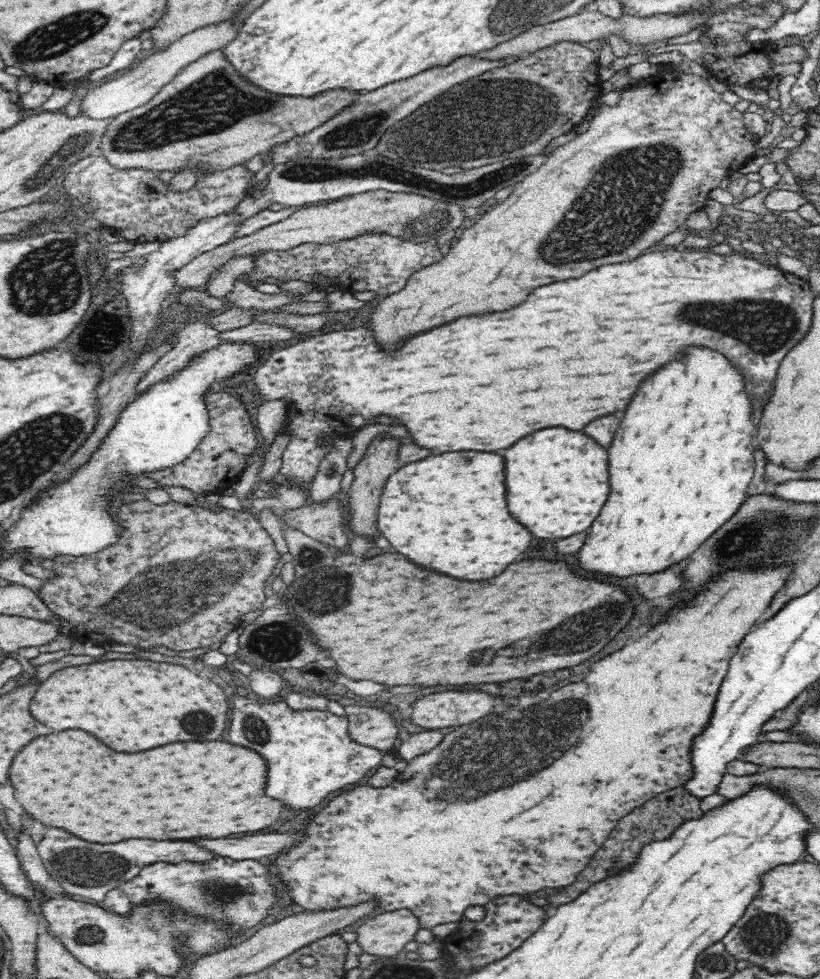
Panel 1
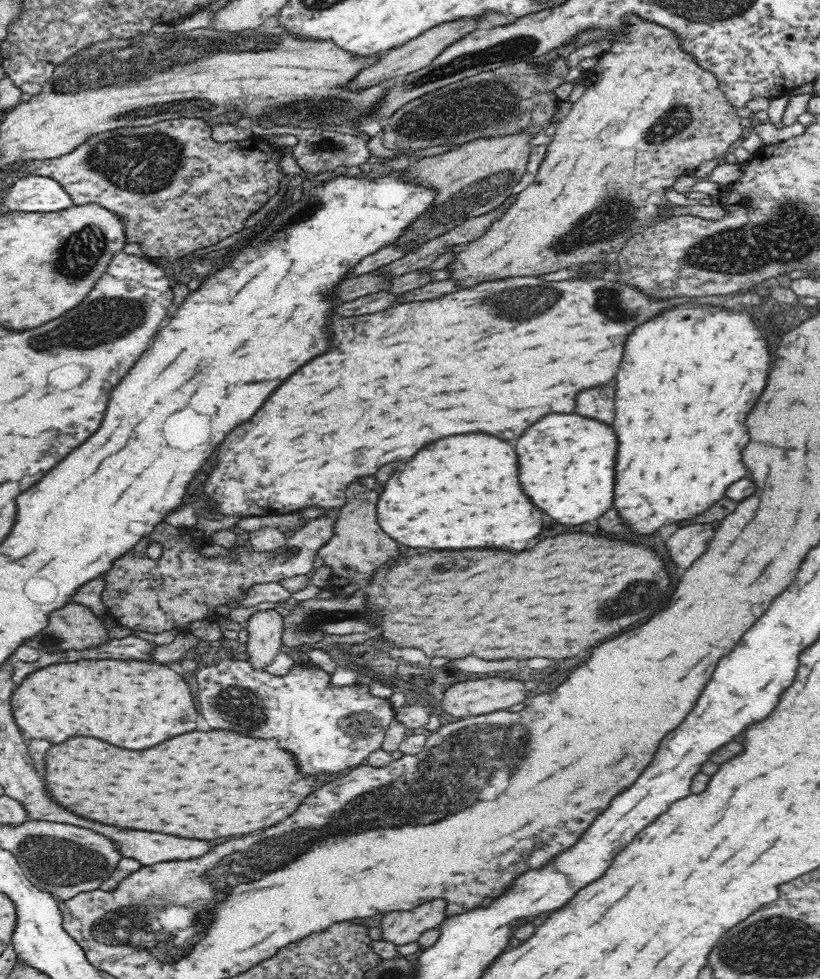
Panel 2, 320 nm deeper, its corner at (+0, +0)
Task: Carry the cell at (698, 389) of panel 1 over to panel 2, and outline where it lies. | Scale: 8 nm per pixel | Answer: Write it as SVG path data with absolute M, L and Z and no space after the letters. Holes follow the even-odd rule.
M684 298L678 306L664 308L662 314L634 328L616 374L614 430L620 444L614 508L634 534L654 534L666 524L704 512L724 496L730 484L748 474L742 464L742 450L748 444L744 420L764 392L772 368L764 330L744 308L722 310Z

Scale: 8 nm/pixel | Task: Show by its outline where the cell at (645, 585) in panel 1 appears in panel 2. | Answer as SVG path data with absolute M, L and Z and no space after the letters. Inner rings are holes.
M692 524L674 532L666 542L666 550L676 566L690 568L692 562L706 552L708 540L714 536L712 530L712 524Z

